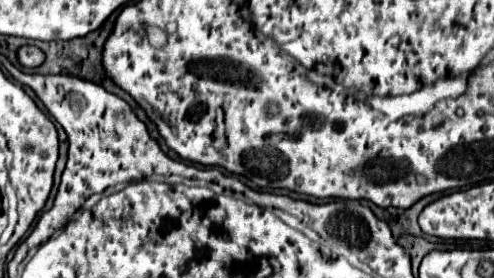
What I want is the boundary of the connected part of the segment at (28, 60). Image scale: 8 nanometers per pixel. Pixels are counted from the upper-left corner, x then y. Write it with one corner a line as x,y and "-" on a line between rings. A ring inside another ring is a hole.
24,45
18,49
18,61
24,67
38,67
44,61
44,53
34,45

